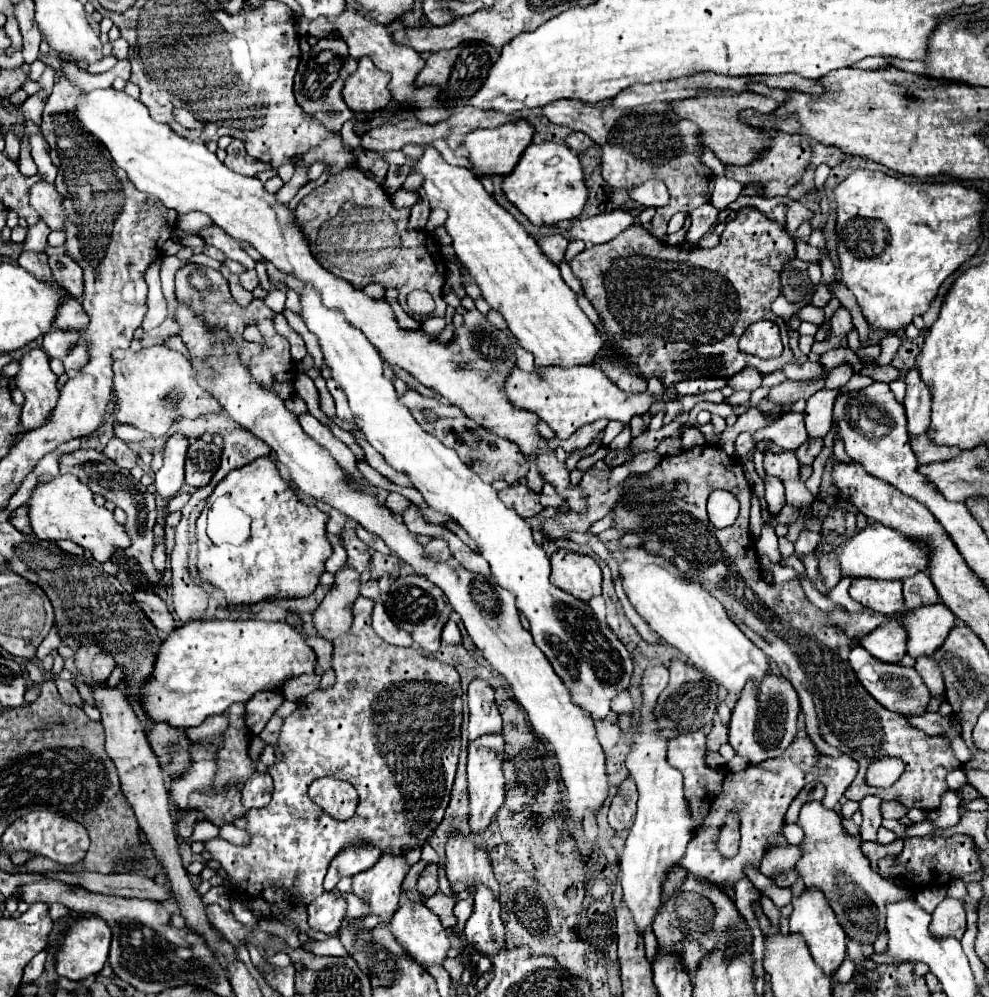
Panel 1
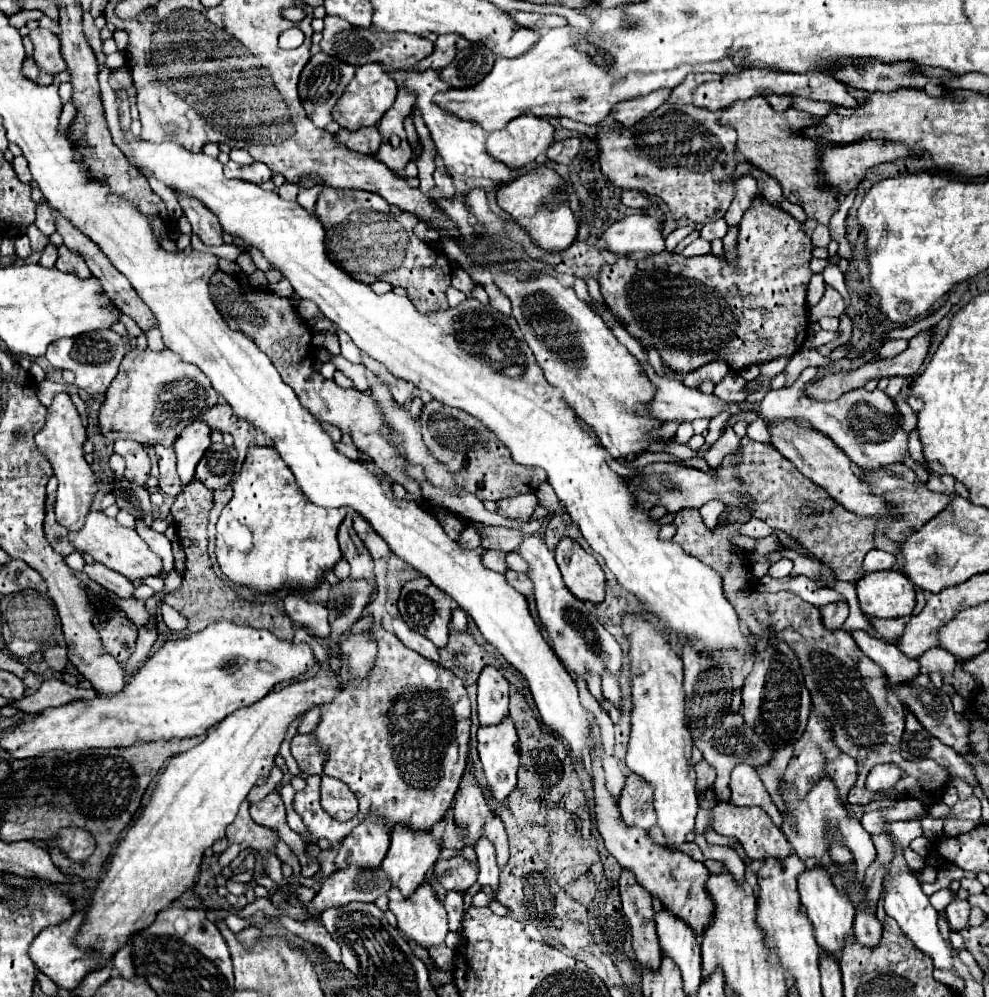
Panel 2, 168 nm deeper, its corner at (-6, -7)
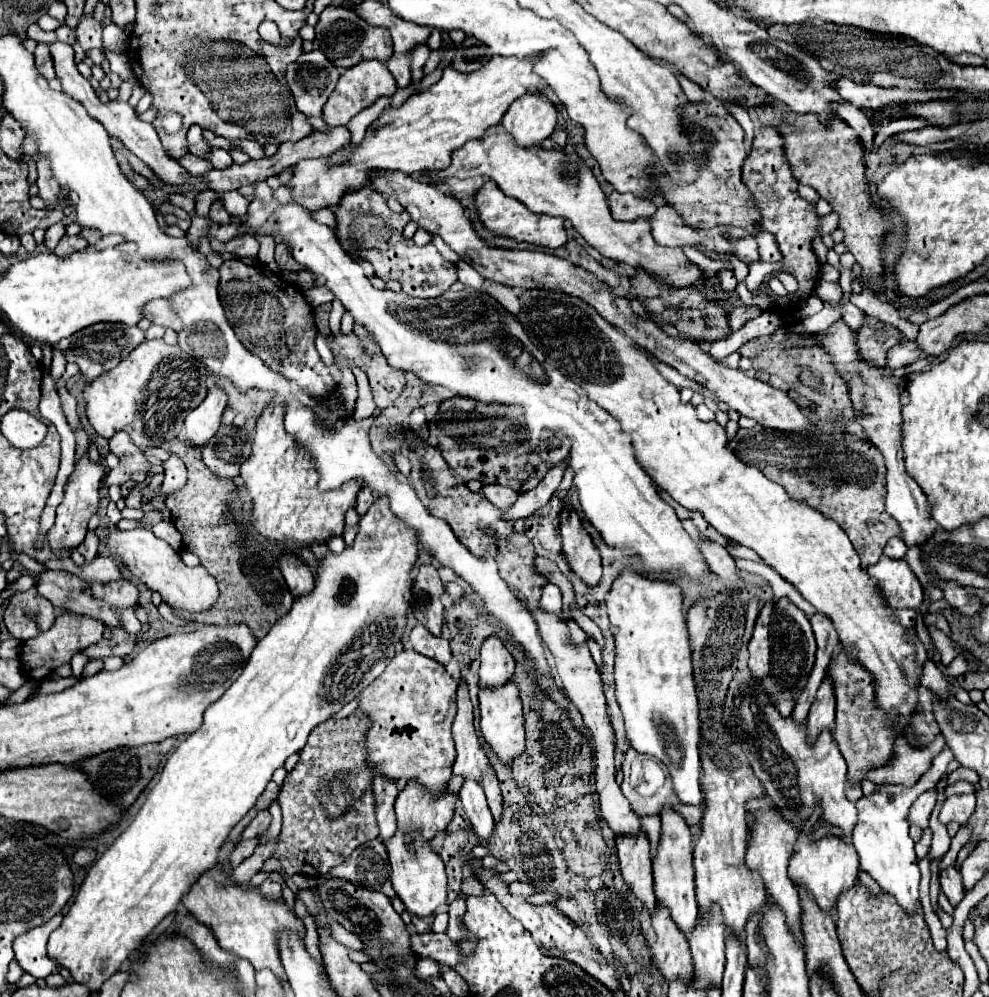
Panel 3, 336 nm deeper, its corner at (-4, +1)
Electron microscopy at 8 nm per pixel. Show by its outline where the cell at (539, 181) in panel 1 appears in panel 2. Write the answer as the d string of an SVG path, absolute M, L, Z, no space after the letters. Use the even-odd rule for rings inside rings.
M546 163L538 165L536 169L526 171L516 181L498 187L496 203L502 211L510 215L532 239L532 243L544 251L564 251L568 249L578 233L578 221L570 205L560 197L564 191L564 179L550 169Z

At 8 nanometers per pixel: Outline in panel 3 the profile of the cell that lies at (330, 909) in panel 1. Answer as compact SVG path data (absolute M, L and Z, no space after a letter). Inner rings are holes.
M366 841L362 847L354 849L346 861L334 869L324 879L338 877L346 879L354 885L366 887L366 889L378 889L388 897L394 897L394 889L390 885L390 863L388 853L382 841Z

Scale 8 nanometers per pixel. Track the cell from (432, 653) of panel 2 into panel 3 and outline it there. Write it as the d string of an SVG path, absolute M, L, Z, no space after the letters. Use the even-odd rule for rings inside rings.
M420 623L414 625L414 629L412 629L410 635L408 635L408 641L410 641L410 645L412 645L418 653L436 659L436 661L442 663L442 665L446 665L446 663L450 661L448 641L442 639L442 637L434 637L434 635L432 635L426 627L422 627Z

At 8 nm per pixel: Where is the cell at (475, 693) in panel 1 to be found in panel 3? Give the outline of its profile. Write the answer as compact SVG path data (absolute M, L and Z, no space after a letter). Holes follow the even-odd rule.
M488 637L480 649L480 687L482 689L496 689L498 685L506 685L512 679L514 673L514 659L512 655L506 651L506 647L502 645L502 641L498 637Z

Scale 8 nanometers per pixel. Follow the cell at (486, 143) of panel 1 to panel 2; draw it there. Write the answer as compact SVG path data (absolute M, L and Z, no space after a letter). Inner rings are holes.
M524 113L504 129L488 135L486 147L492 157L512 169L522 169L546 153L554 141L554 127L548 119Z

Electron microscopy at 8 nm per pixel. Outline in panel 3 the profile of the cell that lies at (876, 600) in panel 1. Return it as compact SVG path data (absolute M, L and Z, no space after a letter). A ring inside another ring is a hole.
M882 555L878 563L866 569L866 573L870 573L870 577L876 579L886 607L916 609L922 605L922 585L904 559L890 559Z

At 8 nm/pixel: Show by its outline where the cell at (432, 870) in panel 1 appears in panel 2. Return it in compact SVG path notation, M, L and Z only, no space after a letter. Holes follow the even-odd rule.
M450 891L444 899L444 907L448 911L448 923L450 923L450 931L458 931L460 929L460 921L464 917L464 901L460 893Z

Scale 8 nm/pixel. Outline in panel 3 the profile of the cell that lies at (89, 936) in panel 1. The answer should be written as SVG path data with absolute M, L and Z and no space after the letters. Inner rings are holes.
M54 915L50 921L46 921L40 927L30 929L28 933L20 935L14 941L14 955L16 961L20 963L20 967L38 977L38 979L46 979L48 975L58 971L58 963L54 959L50 959L48 951L46 951L46 943L48 937L54 929L58 929L58 925L62 923L62 915Z

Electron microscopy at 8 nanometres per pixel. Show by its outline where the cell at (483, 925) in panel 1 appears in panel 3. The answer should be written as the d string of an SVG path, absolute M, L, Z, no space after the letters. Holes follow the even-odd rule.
M468 779L462 785L458 797L462 801L462 807L470 819L470 825L472 825L476 837L480 841L488 841L494 831L494 819L492 819L488 805L486 805L486 797L484 797L482 787L474 779Z

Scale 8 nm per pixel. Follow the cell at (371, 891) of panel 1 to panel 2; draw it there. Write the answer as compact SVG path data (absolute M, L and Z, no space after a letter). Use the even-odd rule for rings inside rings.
M404 823L394 825L390 837L392 837L392 845L390 845L390 851L388 851L388 855L386 855L386 859L382 861L380 867L390 875L392 885L400 887L402 895L410 895L426 879L428 869L434 867L434 863L440 855L442 843L436 841L430 831L408 829L408 825L404 825Z

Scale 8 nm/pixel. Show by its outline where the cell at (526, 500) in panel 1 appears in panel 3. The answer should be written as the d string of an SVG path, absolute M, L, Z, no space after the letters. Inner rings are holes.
M488 485L488 487L484 487L484 497L494 505L494 507L500 507L500 509L504 509L506 505L510 505L510 503L514 503L516 501L516 497L518 497L518 493L514 491L514 489L510 489L508 485L506 487L502 487L502 485Z

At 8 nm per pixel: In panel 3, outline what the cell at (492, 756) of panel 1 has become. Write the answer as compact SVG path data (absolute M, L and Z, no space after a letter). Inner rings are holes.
M510 681L498 689L480 689L480 731L486 745L496 753L496 757L510 765L524 751L524 717L522 703L518 697L518 687Z

